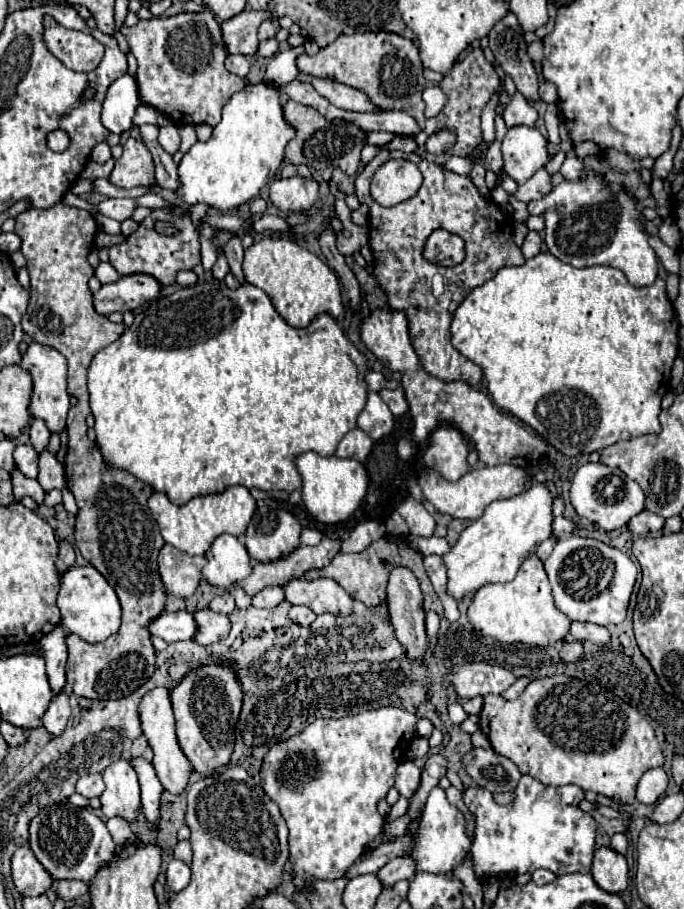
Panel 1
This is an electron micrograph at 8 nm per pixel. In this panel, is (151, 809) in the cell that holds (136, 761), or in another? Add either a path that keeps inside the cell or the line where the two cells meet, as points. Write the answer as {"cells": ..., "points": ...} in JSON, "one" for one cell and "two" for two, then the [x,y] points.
{"cells":"one","points":[[148,796],[148,805]]}

